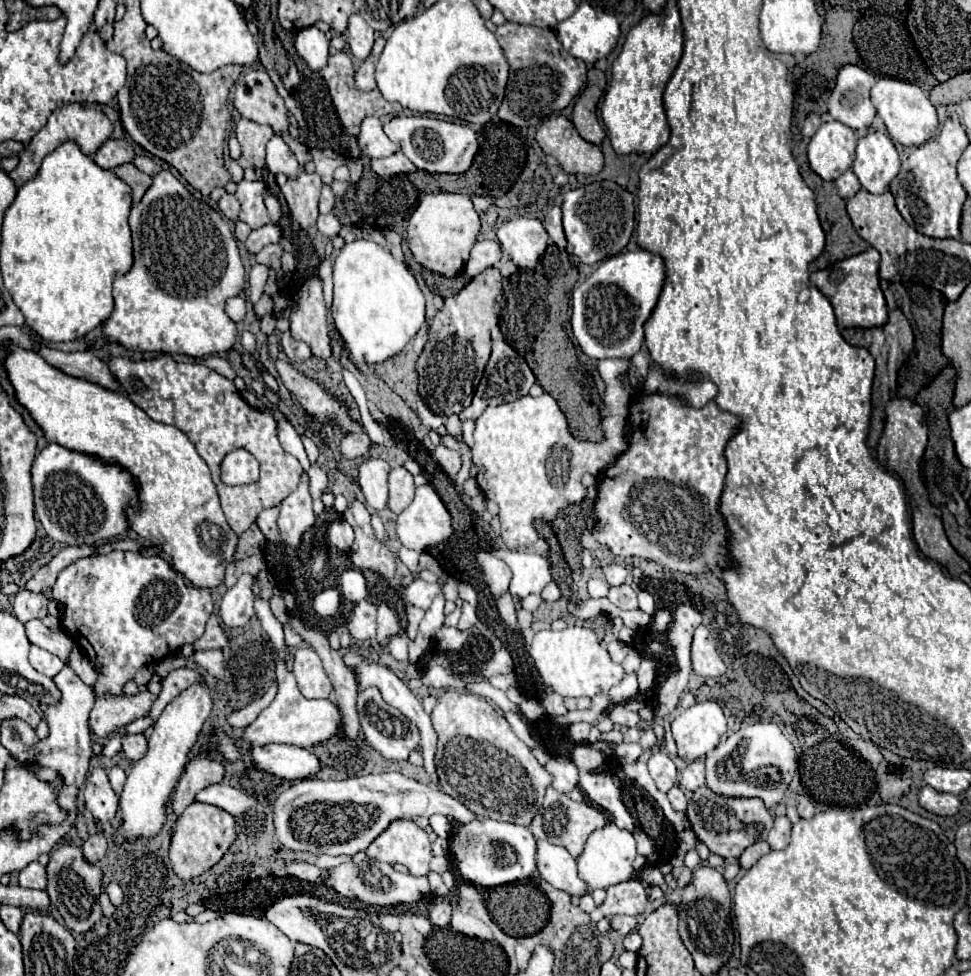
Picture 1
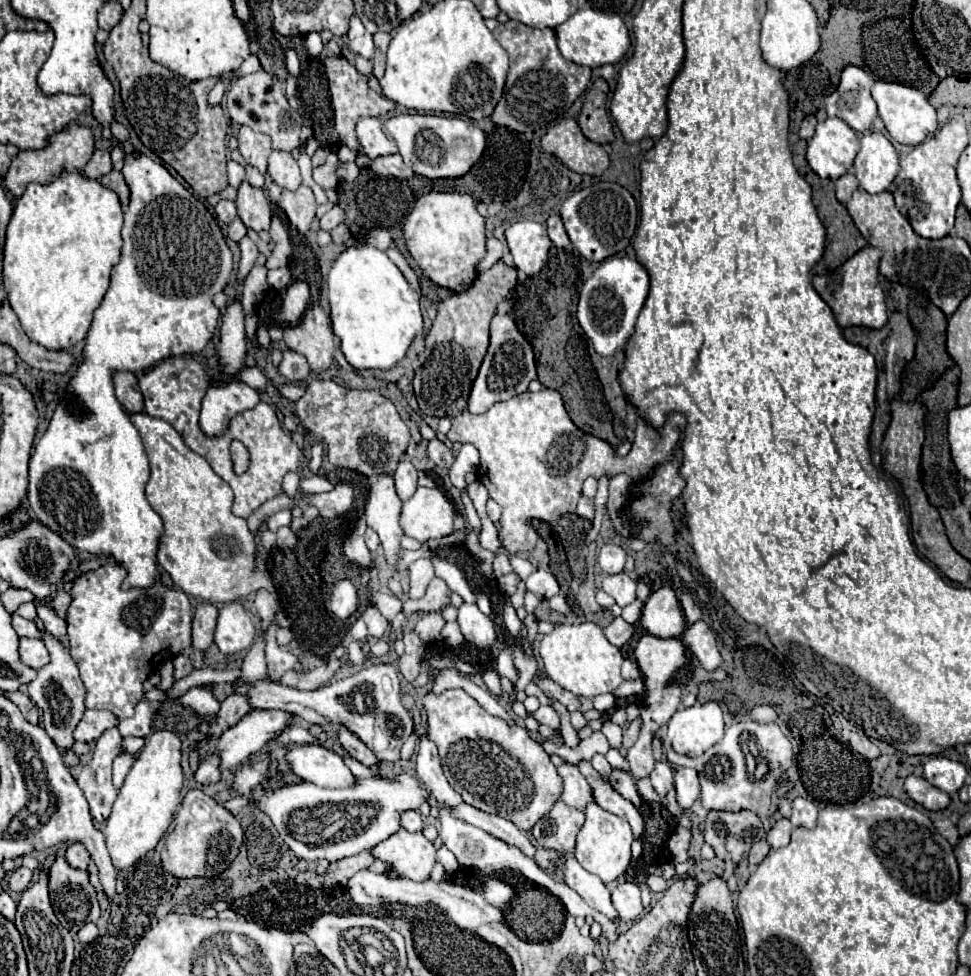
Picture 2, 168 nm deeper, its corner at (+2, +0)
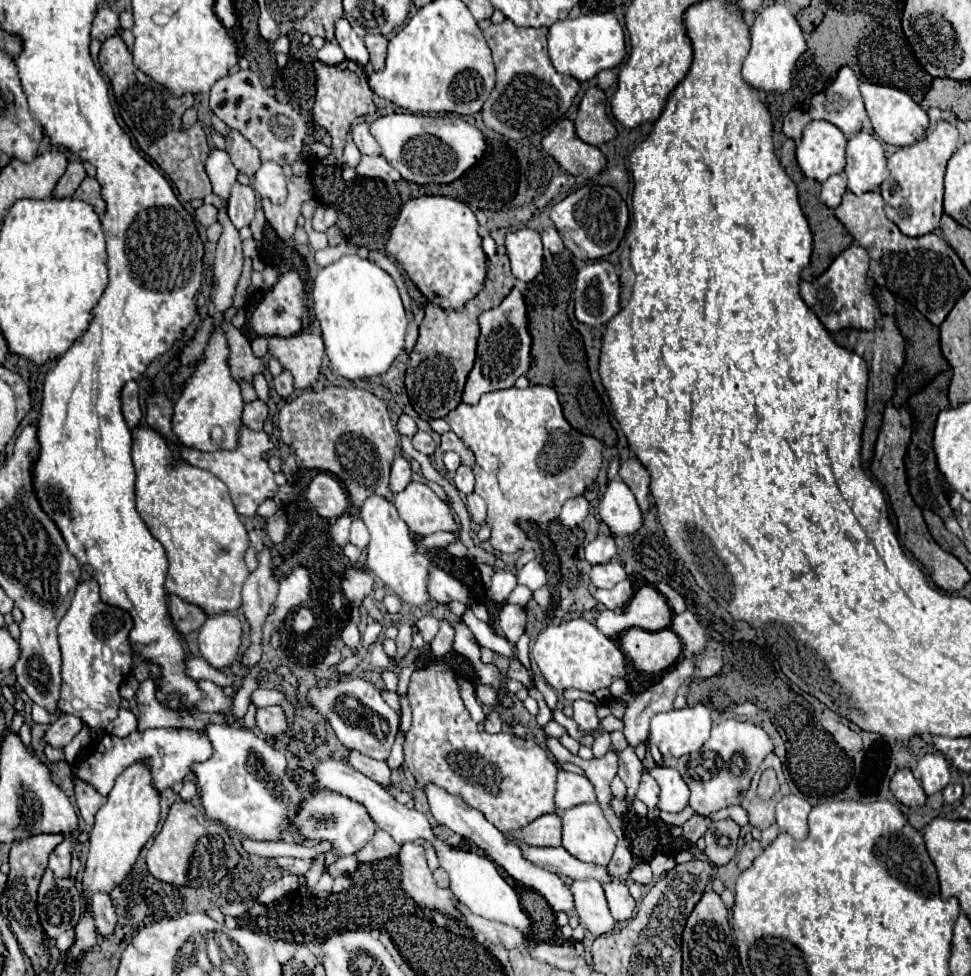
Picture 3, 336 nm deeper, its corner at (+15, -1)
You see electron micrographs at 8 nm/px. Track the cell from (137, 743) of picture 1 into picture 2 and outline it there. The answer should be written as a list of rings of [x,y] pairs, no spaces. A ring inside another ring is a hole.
[[[139,702],[135,706],[135,714],[131,718],[125,718],[119,722],[121,736],[149,736],[153,724],[153,710],[147,706],[147,702]]]

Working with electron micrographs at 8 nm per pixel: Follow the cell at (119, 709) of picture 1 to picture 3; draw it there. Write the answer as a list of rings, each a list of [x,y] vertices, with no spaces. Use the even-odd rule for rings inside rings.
[[[62,715],[56,723],[52,723],[44,735],[46,743],[52,747],[66,747],[76,733],[84,727],[84,721],[78,715]]]

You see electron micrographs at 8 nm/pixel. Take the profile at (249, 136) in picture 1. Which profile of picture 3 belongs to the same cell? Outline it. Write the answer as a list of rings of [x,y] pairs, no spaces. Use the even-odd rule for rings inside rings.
[[[230,131],[226,137],[226,151],[238,171],[244,171],[248,177],[252,177],[260,167],[260,153],[258,149],[244,139],[238,131]]]

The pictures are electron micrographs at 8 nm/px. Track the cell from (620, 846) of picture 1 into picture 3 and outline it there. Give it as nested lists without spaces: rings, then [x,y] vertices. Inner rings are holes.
[[[584,803],[584,805],[576,805],[568,811],[562,813],[562,847],[576,859],[584,861],[584,863],[592,863],[592,865],[600,865],[606,867],[612,859],[612,853],[616,849],[616,835],[610,827],[610,823],[606,821],[602,809],[598,803]]]

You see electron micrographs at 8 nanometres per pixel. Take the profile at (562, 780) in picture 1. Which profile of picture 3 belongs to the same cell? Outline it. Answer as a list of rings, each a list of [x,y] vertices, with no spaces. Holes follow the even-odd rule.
[[[558,771],[558,783],[556,783],[556,809],[566,811],[570,807],[596,801],[592,783],[584,775],[576,775],[570,771]]]

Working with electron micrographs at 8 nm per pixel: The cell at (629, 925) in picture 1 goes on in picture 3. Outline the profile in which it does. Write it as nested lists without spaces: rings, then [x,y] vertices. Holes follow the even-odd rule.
[[[576,879],[570,883],[570,891],[576,901],[576,911],[588,931],[592,931],[594,935],[604,935],[614,931],[616,921],[608,911],[600,881]]]

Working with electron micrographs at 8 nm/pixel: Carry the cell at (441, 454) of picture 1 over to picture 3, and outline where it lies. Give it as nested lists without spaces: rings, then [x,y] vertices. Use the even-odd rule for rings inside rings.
[[[418,431],[418,433],[412,437],[412,445],[414,445],[416,451],[420,451],[420,453],[424,453],[424,455],[428,455],[428,457],[432,457],[432,453],[434,453],[434,449],[436,449],[432,437],[430,437],[428,433],[424,433],[424,431]]]

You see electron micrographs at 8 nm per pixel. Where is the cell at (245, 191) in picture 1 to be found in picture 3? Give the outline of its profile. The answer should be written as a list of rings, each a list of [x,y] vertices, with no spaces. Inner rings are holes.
[[[240,183],[232,185],[232,193],[228,199],[228,217],[236,229],[250,225],[254,219],[256,209],[256,195],[252,187],[244,187]]]

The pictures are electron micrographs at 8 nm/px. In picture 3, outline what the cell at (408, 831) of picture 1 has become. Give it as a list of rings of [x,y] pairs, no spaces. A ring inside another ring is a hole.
[[[404,843],[400,847],[400,853],[396,855],[400,865],[400,881],[402,889],[422,907],[438,909],[450,917],[456,917],[462,921],[462,917],[456,913],[456,899],[452,891],[442,891],[436,887],[432,879],[432,871],[426,865],[424,847],[416,843]]]

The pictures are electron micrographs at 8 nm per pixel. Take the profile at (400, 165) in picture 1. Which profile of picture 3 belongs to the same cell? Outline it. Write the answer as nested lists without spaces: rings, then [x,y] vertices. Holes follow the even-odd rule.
[[[364,155],[362,161],[356,167],[356,173],[362,175],[362,177],[372,177],[372,179],[382,179],[382,181],[398,181],[398,179],[402,179],[400,173],[384,157],[368,157],[368,155]]]

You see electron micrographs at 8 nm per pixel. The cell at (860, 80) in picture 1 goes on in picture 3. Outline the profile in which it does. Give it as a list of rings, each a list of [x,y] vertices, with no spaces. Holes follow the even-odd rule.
[[[842,67],[834,83],[812,97],[810,119],[824,119],[834,123],[846,137],[856,135],[866,119],[862,95],[858,91],[858,77],[850,67]]]

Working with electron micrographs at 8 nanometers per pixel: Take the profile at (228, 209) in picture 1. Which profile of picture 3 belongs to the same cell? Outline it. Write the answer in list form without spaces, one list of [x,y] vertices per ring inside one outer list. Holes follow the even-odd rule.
[[[202,205],[200,209],[196,209],[196,217],[204,227],[210,227],[218,219],[218,209],[214,205]]]

